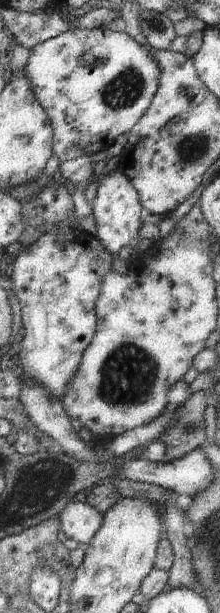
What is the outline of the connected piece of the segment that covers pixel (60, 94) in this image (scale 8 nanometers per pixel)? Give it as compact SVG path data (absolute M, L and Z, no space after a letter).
M104 26L99 29L72 29L56 38L35 46L25 72L33 85L38 100L42 103L42 106L45 106L45 109L48 111L51 121L53 122L56 130L55 156L62 163L79 159L84 156L90 156L96 154L96 152L102 152L102 150L110 150L110 148L116 144L116 138L120 138L122 134L131 133L154 104L158 91L161 89L161 76L163 73L160 63L153 55L153 52L149 49L149 46L140 44L140 42L137 42L132 36L130 36L130 34L127 34L126 31L117 32Z

